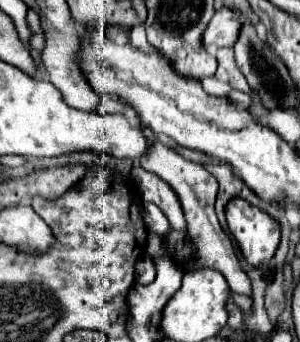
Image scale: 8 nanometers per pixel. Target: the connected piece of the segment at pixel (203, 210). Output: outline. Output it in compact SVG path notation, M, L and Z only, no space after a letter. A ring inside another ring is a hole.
M155 140L155 148L151 148L151 156L143 156L141 166L147 172L157 174L159 178L163 178L179 196L185 220L187 220L187 234L193 242L193 264L187 264L187 270L193 268L215 268L219 272L223 272L227 284L231 286L231 290L235 294L243 294L251 298L251 278L247 276L247 272L241 270L239 258L235 254L233 242L231 238L223 232L223 228L219 226L219 220L215 218L215 194L217 194L217 180L201 166L195 164L191 160L185 160L181 154L165 148L161 142Z

